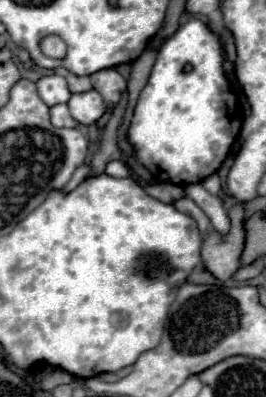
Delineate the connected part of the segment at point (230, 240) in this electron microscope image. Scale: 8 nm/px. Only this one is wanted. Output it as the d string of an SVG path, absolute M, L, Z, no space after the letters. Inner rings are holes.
M236 204L230 208L232 228L226 236L218 232L208 232L202 244L202 264L218 278L228 280L240 268L242 256L242 242L246 232L242 230L244 222L244 206Z

